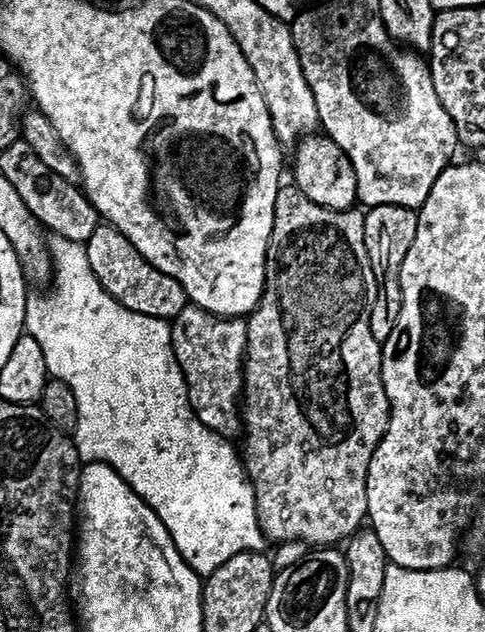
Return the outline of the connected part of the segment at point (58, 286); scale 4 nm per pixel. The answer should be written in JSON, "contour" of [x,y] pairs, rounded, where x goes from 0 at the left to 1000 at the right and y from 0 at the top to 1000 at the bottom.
{"contour":[[[111,372],[99,375],[97,384],[107,413],[105,451],[109,449],[109,462],[97,464],[95,468],[62,467],[54,473],[52,525],[68,532],[72,541],[80,541],[80,554],[89,554],[95,590],[107,600],[128,601],[138,611],[146,611],[146,617],[155,623],[155,642],[163,649],[163,661],[159,663],[159,677],[146,687],[146,695],[159,706],[159,720],[167,723],[169,729],[202,728],[237,742],[254,756],[254,763],[262,763],[262,769],[270,769],[270,775],[278,775],[278,782],[287,782],[287,788],[295,788],[295,794],[303,794],[303,801],[311,801],[311,807],[320,807],[320,813],[336,826],[336,832],[344,832],[371,880],[390,891],[408,910],[425,911],[439,907],[460,889],[468,889],[468,884],[482,881],[489,875],[540,872],[548,866],[551,856],[532,829],[522,766],[511,759],[491,710],[487,715],[472,704],[478,701],[466,691],[437,684],[433,677],[410,668],[410,661],[390,634],[390,612],[377,598],[377,585],[361,566],[361,554],[353,541],[351,508],[330,506],[311,497],[287,497],[278,491],[262,491],[262,484],[254,484],[237,472],[229,472],[229,465],[221,465],[221,459],[212,459],[204,440],[196,440],[196,427],[188,427],[188,415],[179,415],[179,396],[173,386],[146,383],[138,377]]]}

